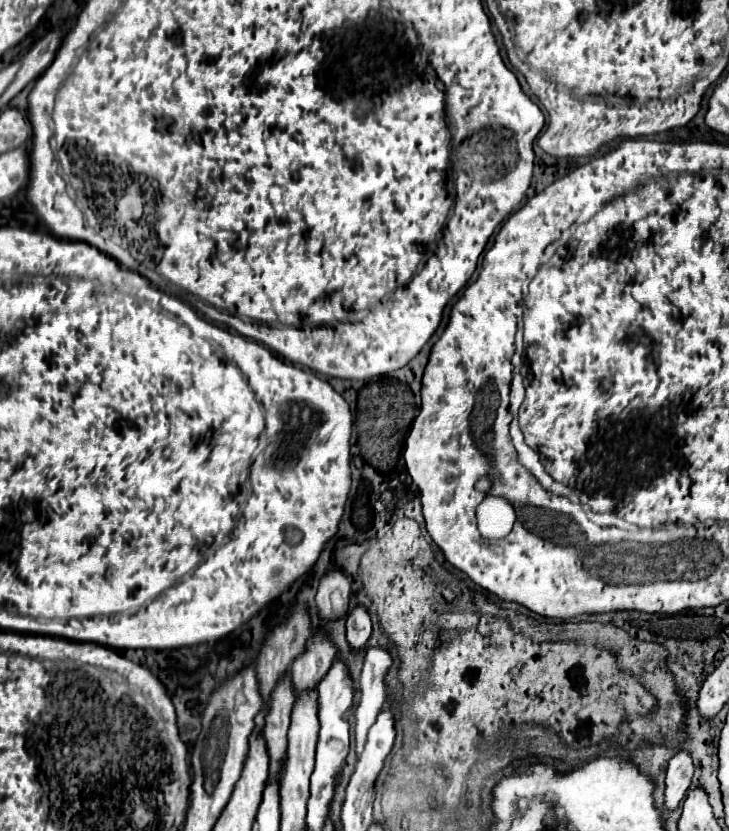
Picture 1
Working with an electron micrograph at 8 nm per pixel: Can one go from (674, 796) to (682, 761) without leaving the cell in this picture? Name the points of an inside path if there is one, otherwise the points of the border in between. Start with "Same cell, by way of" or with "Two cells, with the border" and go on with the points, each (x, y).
Same cell, by way of (673, 767)

